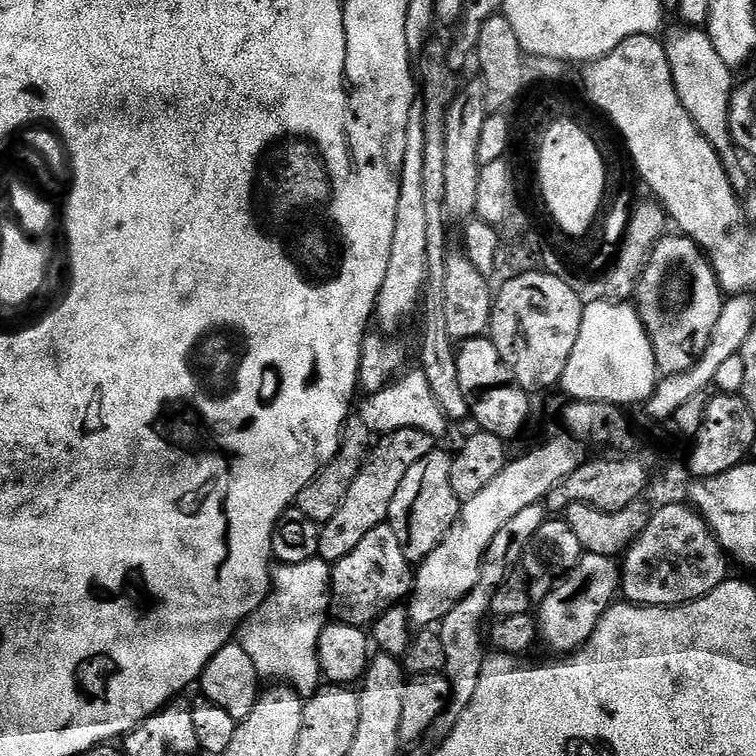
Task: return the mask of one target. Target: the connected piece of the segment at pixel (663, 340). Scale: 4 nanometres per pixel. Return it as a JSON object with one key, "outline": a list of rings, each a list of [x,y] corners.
{"outline":[[[665,234],[654,246],[634,297],[634,304],[639,309],[641,320],[652,339],[657,366],[664,376],[676,376],[679,372],[689,372],[697,359],[703,356],[708,349],[710,334],[718,322],[725,301],[713,261],[689,236],[675,235]]]}

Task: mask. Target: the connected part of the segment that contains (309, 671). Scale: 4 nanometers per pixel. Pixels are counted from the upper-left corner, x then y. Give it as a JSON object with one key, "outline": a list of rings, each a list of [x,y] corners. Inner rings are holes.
{"outline":[[[322,559],[280,564],[272,573],[272,591],[263,606],[238,628],[238,642],[262,678],[283,682],[307,698],[321,687],[318,642],[332,594],[332,565]]]}

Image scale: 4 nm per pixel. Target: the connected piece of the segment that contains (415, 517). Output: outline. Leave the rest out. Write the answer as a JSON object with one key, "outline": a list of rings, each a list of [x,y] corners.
{"outline":[[[434,450],[414,462],[414,466],[406,470],[394,502],[390,502],[387,523],[392,525],[394,534],[398,534],[398,542],[402,542],[402,554],[406,554],[414,566],[419,566],[439,546],[460,513],[462,502],[454,494],[454,486],[450,486],[452,458],[451,451]]]}

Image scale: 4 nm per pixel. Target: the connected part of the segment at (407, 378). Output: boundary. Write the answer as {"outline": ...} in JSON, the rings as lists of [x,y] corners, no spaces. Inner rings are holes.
{"outline":[[[419,370],[407,372],[387,384],[381,392],[371,393],[364,398],[368,400],[359,401],[358,414],[362,422],[366,422],[374,434],[387,434],[394,430],[422,430],[422,434],[430,434],[434,438],[446,435],[450,421],[438,404],[438,398],[434,396],[434,389],[426,374]]]}

